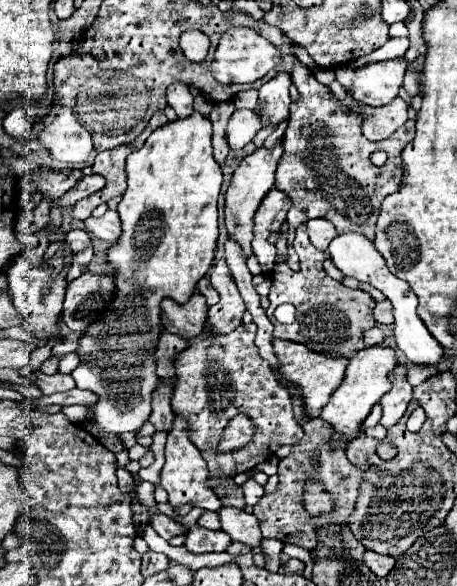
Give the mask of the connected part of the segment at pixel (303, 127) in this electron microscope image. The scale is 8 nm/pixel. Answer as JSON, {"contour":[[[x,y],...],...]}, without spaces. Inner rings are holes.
{"contour":[[[296,60],[294,68],[290,72],[290,78],[292,78],[292,84],[300,92],[300,100],[290,106],[290,122],[288,122],[286,132],[284,132],[284,154],[282,154],[282,158],[278,162],[278,168],[276,168],[276,188],[284,190],[290,196],[290,200],[292,200],[292,208],[288,210],[288,216],[286,216],[289,226],[287,231],[287,262],[292,270],[296,270],[296,267],[299,267],[299,261],[292,245],[296,226],[302,224],[302,222],[308,222],[308,220],[314,218],[325,218],[336,226],[338,234],[360,232],[368,240],[374,238],[374,224],[376,224],[378,214],[380,214],[380,204],[382,204],[382,200],[386,196],[396,192],[398,186],[400,186],[400,180],[402,180],[400,152],[414,138],[414,122],[408,120],[402,128],[398,128],[394,132],[394,136],[388,138],[388,142],[370,142],[360,132],[360,118],[358,118],[358,114],[348,110],[330,92],[330,88],[322,86],[320,82],[316,82],[316,78],[314,78],[314,74],[310,72],[308,66],[304,66],[302,62]],[[374,150],[384,150],[388,154],[388,160],[386,160],[384,166],[374,166],[370,162],[370,154]]]}

